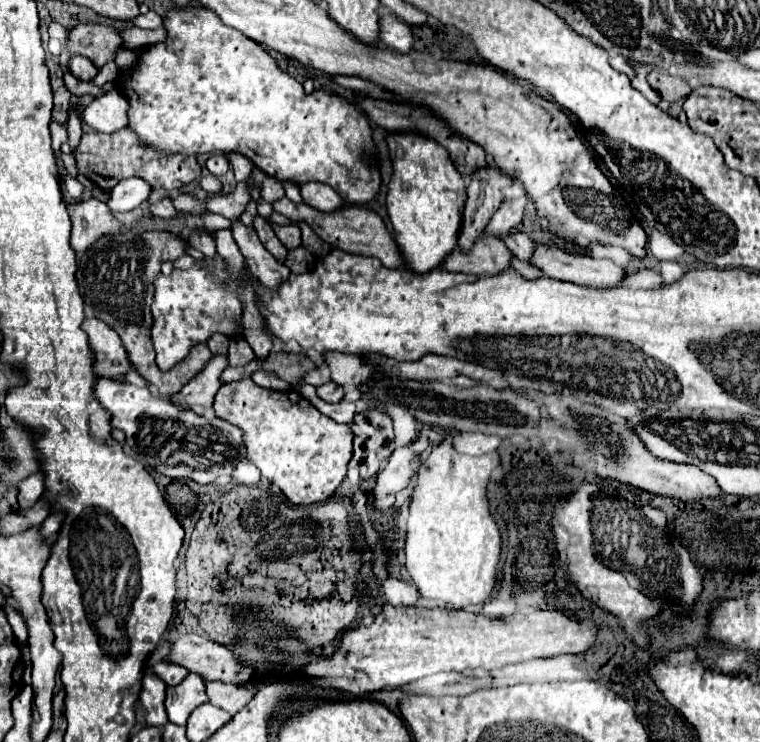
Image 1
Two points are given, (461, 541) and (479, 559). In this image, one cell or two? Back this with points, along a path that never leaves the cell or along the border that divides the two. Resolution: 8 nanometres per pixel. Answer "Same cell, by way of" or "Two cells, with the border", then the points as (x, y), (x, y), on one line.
Same cell, by way of (473, 548)

